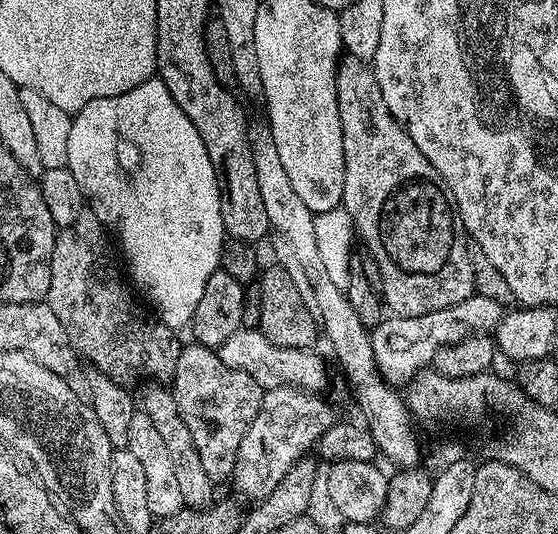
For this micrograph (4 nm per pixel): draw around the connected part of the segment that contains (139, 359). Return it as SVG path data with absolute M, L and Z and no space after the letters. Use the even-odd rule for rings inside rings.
M80 213L74 223L63 226L57 232L46 303L52 308L54 315L58 315L58 323L66 327L66 335L73 349L91 368L110 375L110 379L114 379L119 385L128 387L131 386L131 381L139 382L141 379L151 379L156 383L171 382L182 348L181 342L176 342L177 334L171 327L149 312L143 304L140 306L136 302L136 297L128 290L127 284L129 282L118 260L113 238L93 213Z

